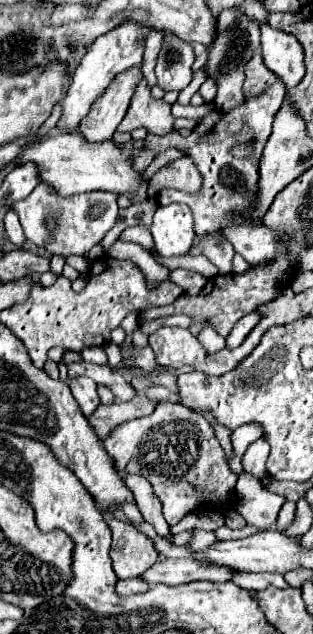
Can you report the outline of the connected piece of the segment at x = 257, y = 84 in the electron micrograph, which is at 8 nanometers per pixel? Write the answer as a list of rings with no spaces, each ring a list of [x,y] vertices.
[[[256,53],[250,61],[248,67],[244,69],[246,79],[244,79],[244,95],[254,97],[262,93],[266,87],[270,87],[276,81],[276,75],[262,63],[262,55]]]

